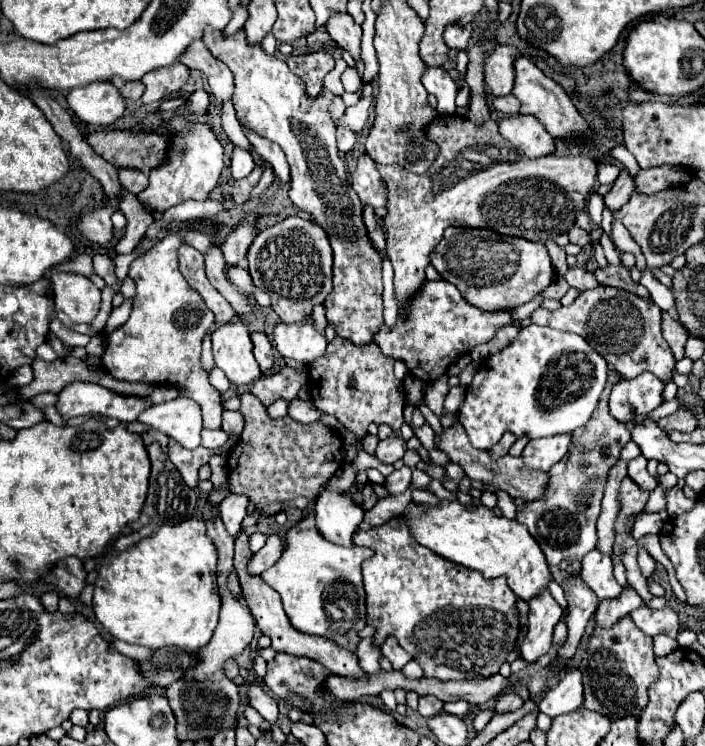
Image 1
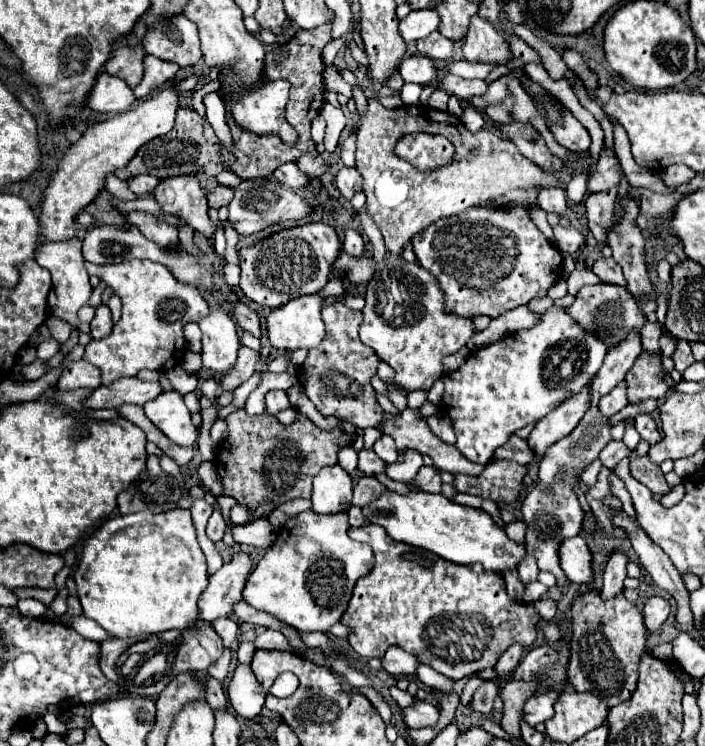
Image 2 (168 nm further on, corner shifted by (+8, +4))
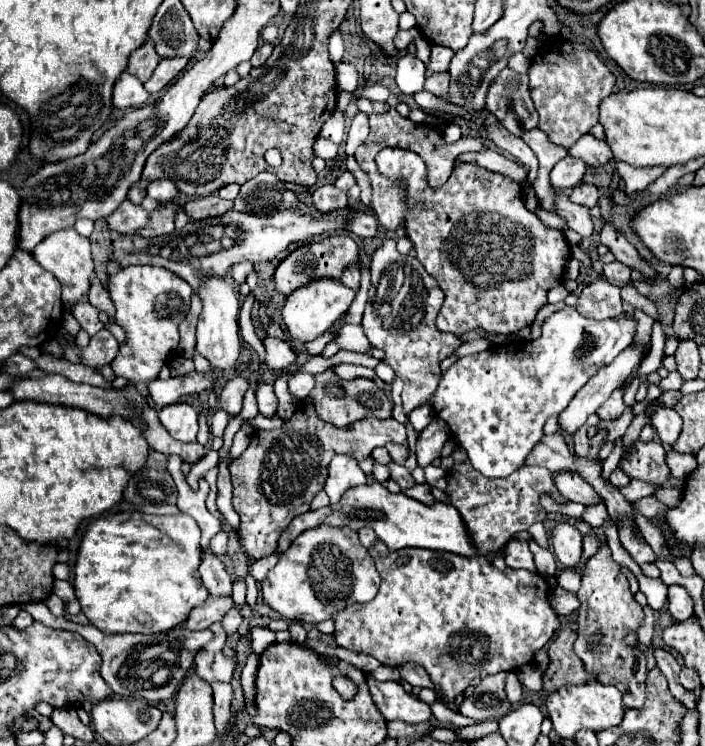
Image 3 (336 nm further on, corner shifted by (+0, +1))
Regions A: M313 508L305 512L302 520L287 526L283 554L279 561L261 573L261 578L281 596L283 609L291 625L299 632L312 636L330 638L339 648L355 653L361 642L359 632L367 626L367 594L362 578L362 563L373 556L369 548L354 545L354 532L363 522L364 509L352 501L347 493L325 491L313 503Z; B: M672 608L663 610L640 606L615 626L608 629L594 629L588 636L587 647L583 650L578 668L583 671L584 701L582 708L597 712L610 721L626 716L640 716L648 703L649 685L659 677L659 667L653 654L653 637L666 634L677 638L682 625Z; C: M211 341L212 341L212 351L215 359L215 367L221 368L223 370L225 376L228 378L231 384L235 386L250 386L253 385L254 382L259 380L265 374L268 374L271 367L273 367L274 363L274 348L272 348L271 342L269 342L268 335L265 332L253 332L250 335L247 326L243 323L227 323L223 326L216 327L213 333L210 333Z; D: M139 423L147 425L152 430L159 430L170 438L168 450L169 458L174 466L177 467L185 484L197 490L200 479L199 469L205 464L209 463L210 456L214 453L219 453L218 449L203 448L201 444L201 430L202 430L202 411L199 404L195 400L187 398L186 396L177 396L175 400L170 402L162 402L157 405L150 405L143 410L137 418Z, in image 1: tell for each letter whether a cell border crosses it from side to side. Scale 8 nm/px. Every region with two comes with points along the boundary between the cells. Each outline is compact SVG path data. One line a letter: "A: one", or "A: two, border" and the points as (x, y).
A: two, border (312, 509), (315, 527), (328, 540), (341, 545), (353, 545)
B: two, border (628, 615), (640, 629), (652, 637)
C: two, border (250, 335), (254, 358), (258, 366), (265, 373)
D: two, border (170, 439), (174, 439), (187, 448), (200, 445)

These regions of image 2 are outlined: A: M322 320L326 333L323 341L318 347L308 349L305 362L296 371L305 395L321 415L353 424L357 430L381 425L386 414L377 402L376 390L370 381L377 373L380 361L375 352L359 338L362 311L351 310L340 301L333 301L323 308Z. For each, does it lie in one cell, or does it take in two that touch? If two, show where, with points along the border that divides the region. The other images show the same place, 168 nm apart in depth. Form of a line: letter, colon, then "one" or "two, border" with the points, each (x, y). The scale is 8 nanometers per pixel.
A: one

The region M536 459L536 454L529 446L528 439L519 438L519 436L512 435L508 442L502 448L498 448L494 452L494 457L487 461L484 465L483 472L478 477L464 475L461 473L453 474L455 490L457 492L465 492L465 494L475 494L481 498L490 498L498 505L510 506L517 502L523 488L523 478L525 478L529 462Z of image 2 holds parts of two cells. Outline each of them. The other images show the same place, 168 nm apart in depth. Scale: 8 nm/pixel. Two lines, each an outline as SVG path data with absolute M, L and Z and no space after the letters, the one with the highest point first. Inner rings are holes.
M512 435L502 448L494 452L494 459L507 459L521 465L528 465L531 460L536 459L536 454L529 446L528 439Z
M507 459L487 461L483 472L478 477L453 474L455 490L465 494L475 494L481 498L490 498L498 505L510 506L517 502L523 488L527 465L518 464Z

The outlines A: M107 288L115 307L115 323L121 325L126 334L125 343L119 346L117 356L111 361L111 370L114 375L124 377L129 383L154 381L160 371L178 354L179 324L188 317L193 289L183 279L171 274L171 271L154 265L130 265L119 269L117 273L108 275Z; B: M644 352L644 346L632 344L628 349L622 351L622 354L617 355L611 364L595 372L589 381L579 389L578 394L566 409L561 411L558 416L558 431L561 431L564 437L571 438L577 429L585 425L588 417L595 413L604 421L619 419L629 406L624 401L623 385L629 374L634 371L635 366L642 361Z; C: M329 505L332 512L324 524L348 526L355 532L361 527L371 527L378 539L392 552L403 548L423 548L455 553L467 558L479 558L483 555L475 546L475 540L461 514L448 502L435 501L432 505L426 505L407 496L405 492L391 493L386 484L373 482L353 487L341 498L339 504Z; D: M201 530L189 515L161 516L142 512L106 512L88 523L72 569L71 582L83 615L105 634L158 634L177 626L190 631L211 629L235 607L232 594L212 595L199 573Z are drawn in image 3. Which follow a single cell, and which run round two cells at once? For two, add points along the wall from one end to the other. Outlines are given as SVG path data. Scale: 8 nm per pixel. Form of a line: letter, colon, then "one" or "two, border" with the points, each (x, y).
A: one
B: two, border (622, 388), (617, 388), (596, 412)
C: one
D: two, border (209, 594), (202, 603), (198, 604), (190, 612), (182, 625)

